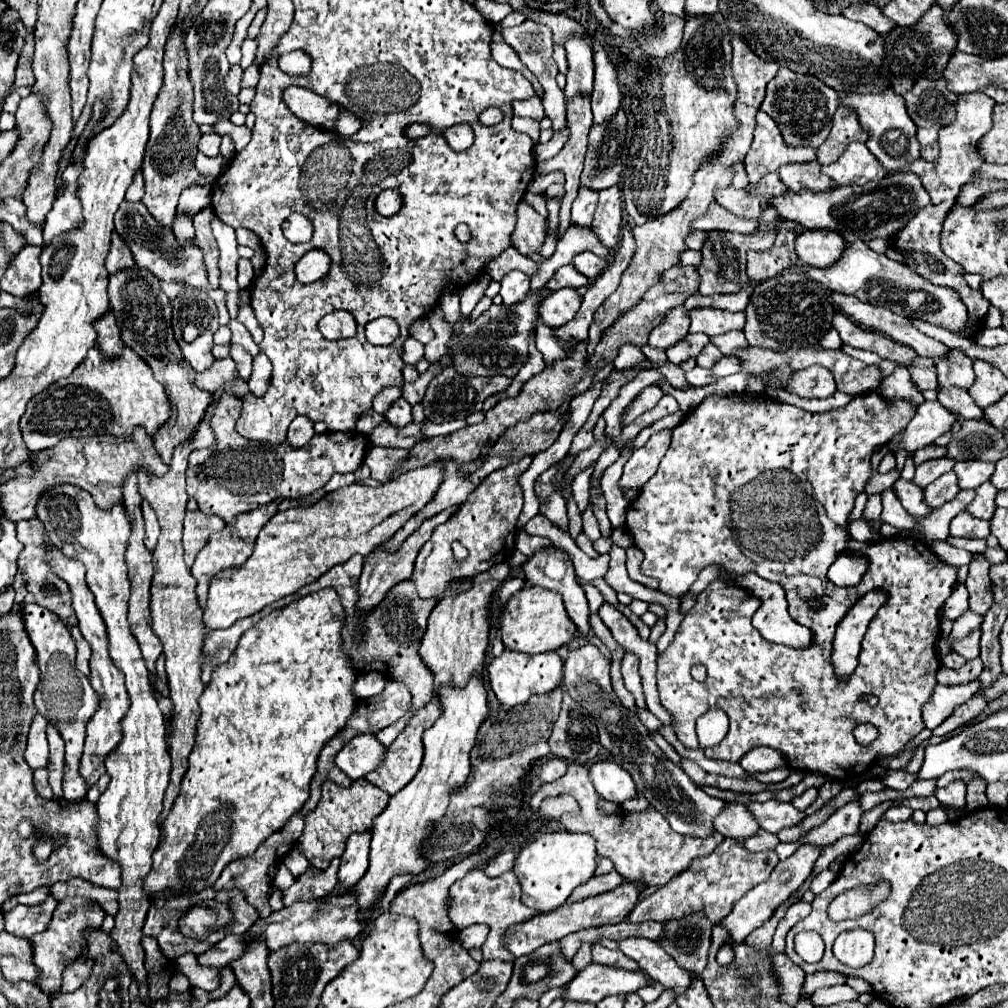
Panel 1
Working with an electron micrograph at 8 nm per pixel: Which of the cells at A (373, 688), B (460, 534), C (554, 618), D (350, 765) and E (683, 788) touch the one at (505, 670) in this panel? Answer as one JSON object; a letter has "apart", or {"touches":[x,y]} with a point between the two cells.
{"A":"apart","B":"apart","C":{"touches":[527,653]},"D":"apart","E":{"touches":[562,672]}}

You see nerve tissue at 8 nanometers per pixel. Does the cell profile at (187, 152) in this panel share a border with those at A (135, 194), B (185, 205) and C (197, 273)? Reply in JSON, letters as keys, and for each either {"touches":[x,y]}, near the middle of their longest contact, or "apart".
{"A":{"touches":[143,185]},"B":{"touches":[185,189]},"C":{"touches":[154,216]}}

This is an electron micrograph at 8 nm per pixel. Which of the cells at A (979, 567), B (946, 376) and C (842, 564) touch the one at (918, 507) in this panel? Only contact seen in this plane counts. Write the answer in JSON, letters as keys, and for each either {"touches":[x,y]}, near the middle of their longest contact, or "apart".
{"A":"apart","B":"apart","C":"apart"}

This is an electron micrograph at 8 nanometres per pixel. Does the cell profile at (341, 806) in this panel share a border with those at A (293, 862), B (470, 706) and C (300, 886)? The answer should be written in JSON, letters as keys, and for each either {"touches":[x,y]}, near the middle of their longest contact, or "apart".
{"A":{"touches":[303,854]},"B":{"touches":[380,813]},"C":{"touches":[324,868]}}

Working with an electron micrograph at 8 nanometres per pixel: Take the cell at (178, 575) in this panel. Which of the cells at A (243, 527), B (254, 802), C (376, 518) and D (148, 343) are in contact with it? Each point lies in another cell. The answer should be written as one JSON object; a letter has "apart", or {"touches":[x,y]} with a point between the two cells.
{"A":{"touches":[195,588]},"B":{"touches":[188,754]},"C":{"touches":[202,620]},"D":{"touches":[192,434]}}

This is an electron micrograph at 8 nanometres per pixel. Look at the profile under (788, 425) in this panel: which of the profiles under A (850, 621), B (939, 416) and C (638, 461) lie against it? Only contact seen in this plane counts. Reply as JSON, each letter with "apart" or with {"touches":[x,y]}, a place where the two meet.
{"A":{"touches":[862,638]},"B":{"touches":[911,419]},"C":{"touches":[661,459]}}

